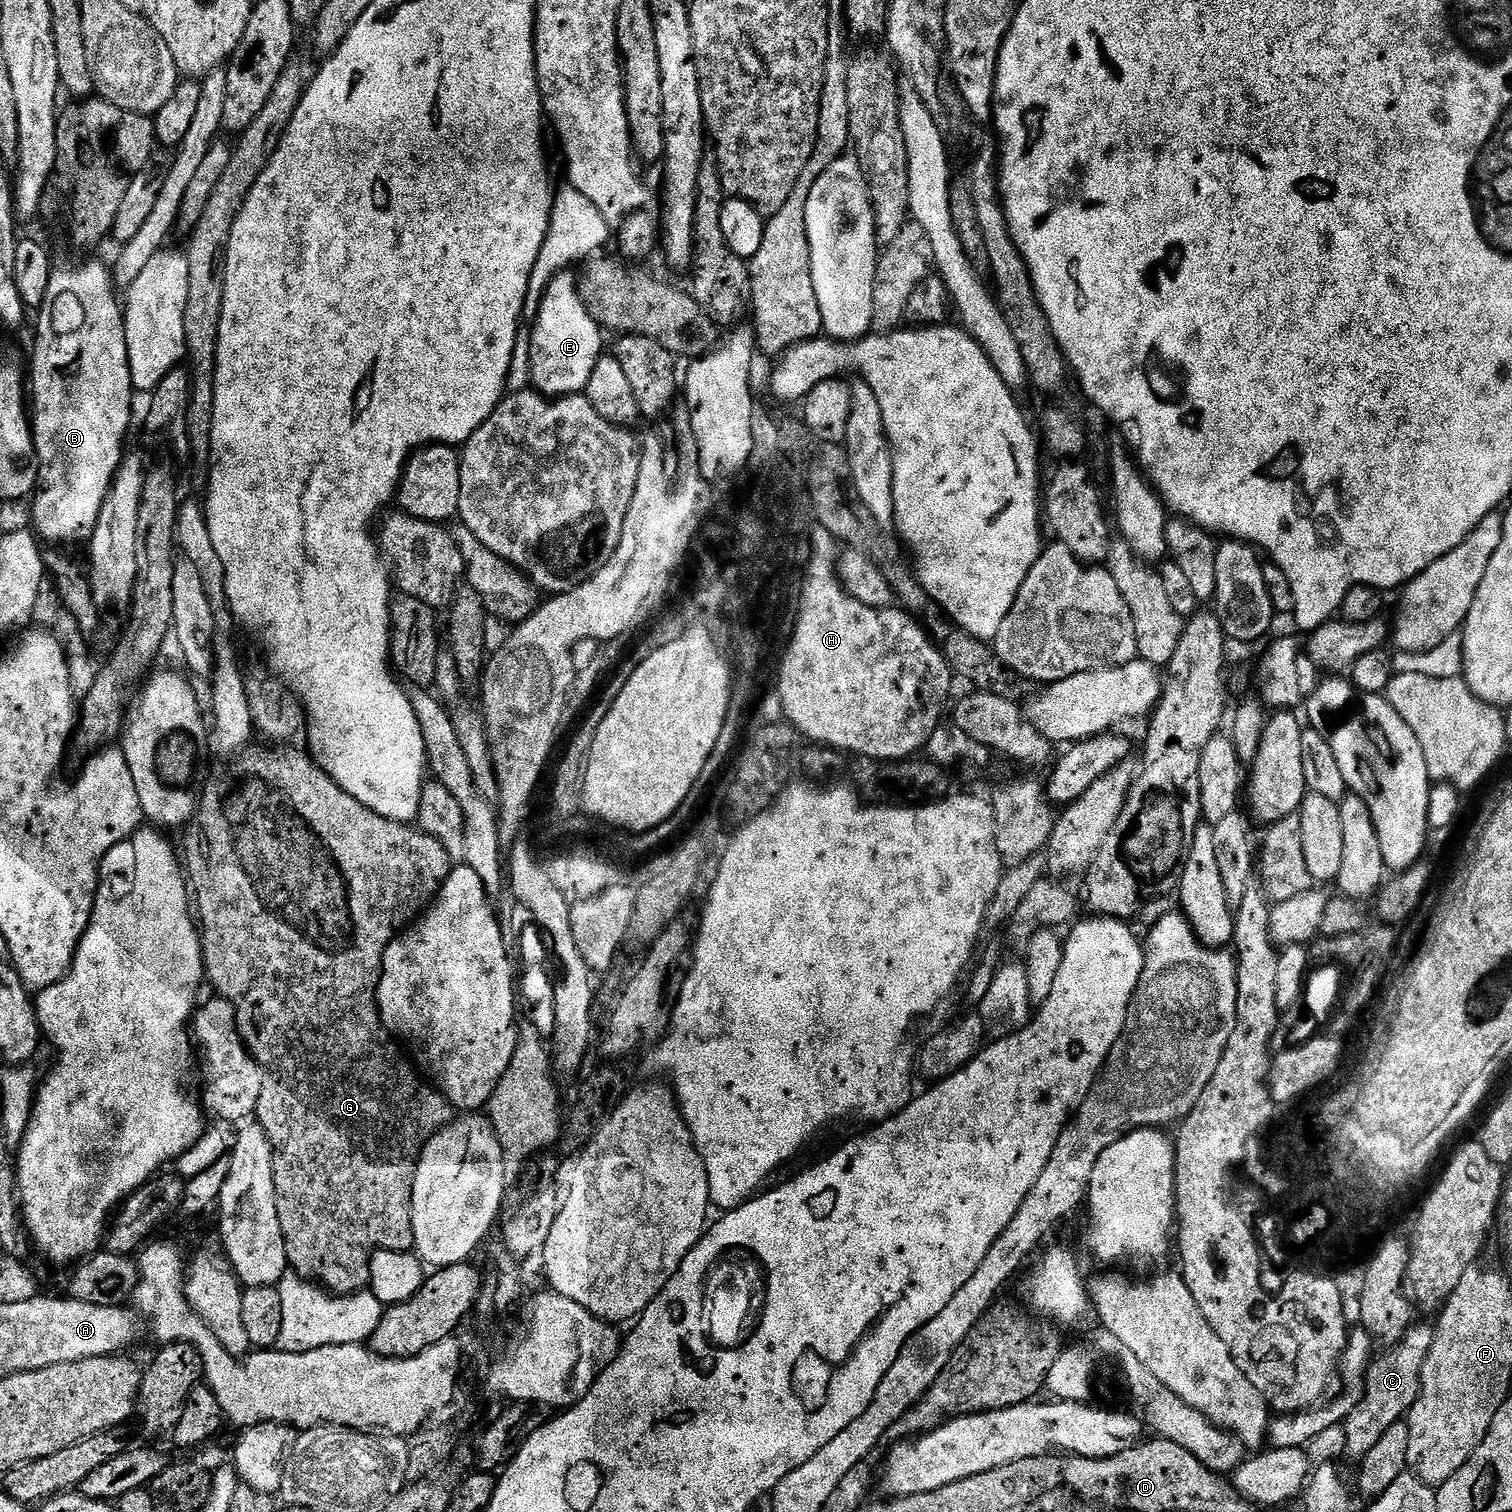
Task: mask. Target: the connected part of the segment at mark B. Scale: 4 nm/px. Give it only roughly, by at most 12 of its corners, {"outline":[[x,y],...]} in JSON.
{"outline":[[100,260],[38,309],[31,527],[91,539],[126,454],[124,308]]}

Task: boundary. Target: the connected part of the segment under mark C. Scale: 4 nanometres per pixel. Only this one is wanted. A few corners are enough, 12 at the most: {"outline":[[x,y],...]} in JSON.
{"outline":[[1413,1323],[1364,1375],[1344,1419],[1360,1462],[1420,1396],[1435,1327]]}

